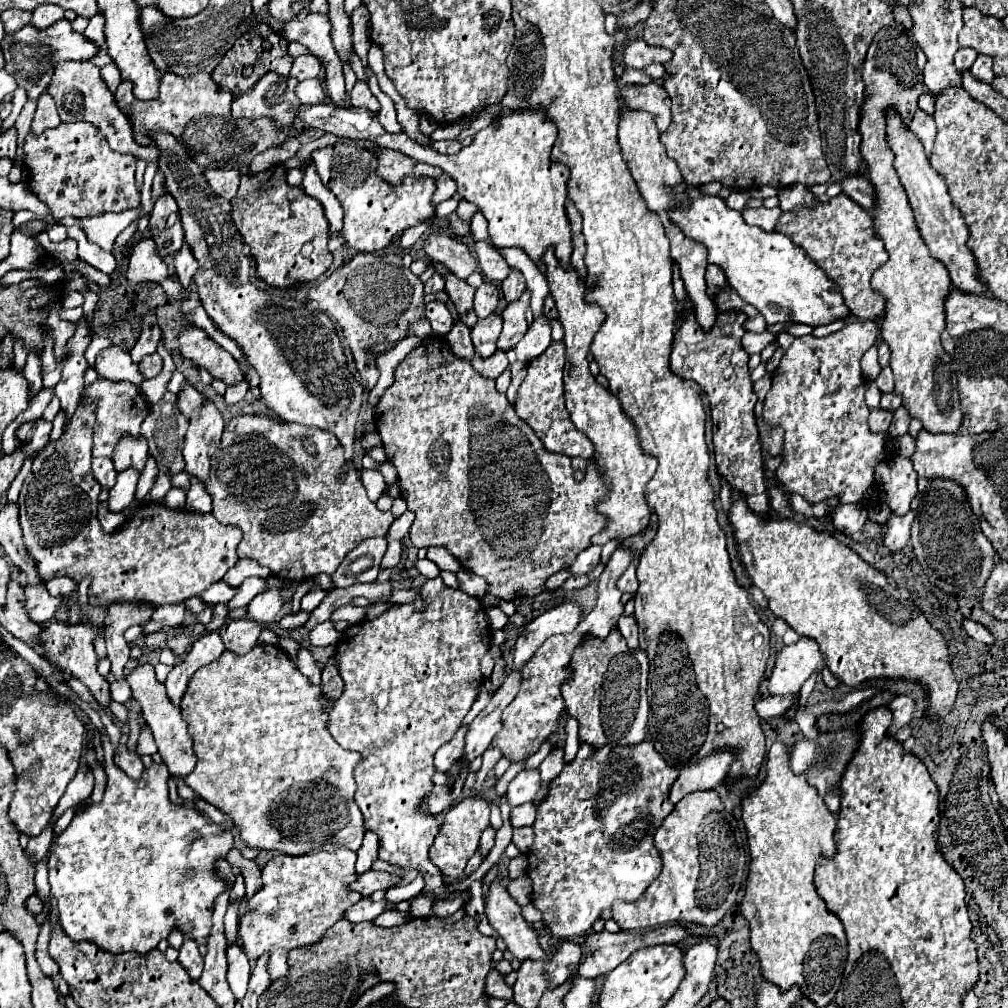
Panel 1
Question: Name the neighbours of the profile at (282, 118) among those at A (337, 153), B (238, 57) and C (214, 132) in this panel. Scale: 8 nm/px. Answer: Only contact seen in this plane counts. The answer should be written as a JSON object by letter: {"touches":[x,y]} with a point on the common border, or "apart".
{"A":"apart","B":{"touches":[261,77]},"C":{"touches":[256,118]}}

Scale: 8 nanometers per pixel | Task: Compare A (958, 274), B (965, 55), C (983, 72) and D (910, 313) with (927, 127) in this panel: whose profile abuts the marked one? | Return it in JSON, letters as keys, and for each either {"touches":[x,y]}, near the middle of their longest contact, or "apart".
{"A":{"touches":[918,139]},"B":"apart","C":"apart","D":{"touches":[911,116]}}

